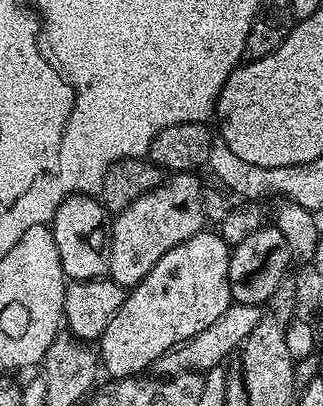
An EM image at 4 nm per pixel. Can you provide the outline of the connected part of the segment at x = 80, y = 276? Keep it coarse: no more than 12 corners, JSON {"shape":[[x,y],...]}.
{"shape":[[59,200],[52,231],[67,281],[109,273],[108,211]]}

